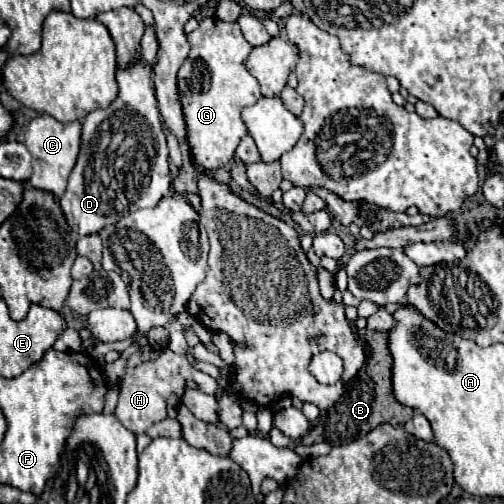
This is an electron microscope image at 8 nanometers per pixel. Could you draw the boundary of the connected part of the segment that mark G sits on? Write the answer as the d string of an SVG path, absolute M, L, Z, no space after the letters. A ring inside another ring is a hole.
M217 18L201 20L199 28L187 34L187 40L191 52L177 74L187 130L185 142L189 142L189 152L193 154L193 166L199 170L217 170L233 160L235 148L247 136L241 110L253 106L253 102L261 98L257 80L245 70L245 60L253 48L243 38L237 22L223 22Z

